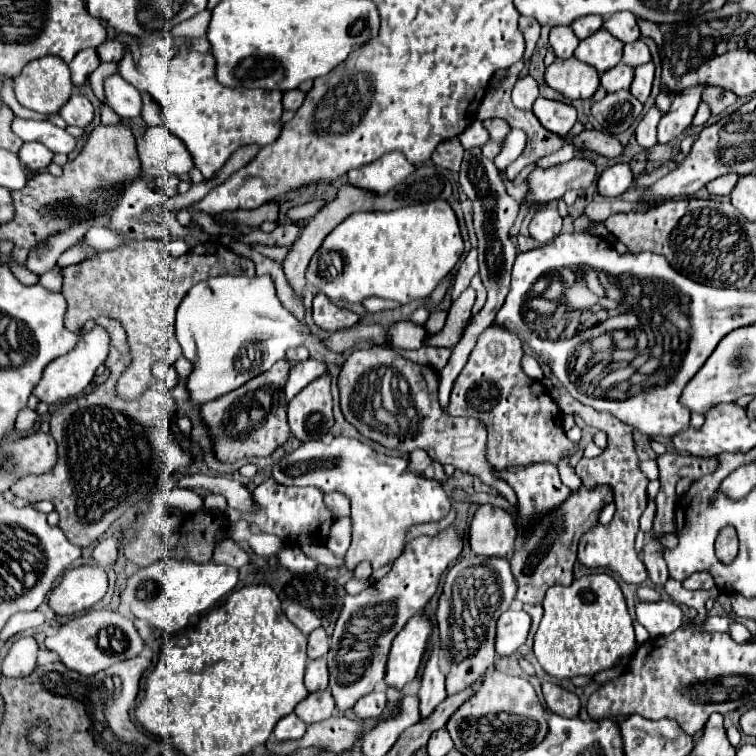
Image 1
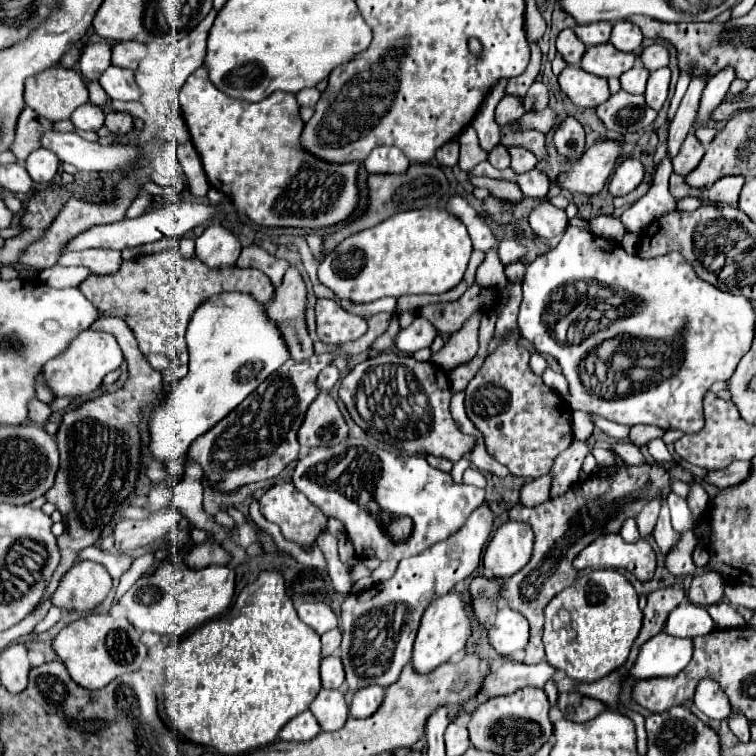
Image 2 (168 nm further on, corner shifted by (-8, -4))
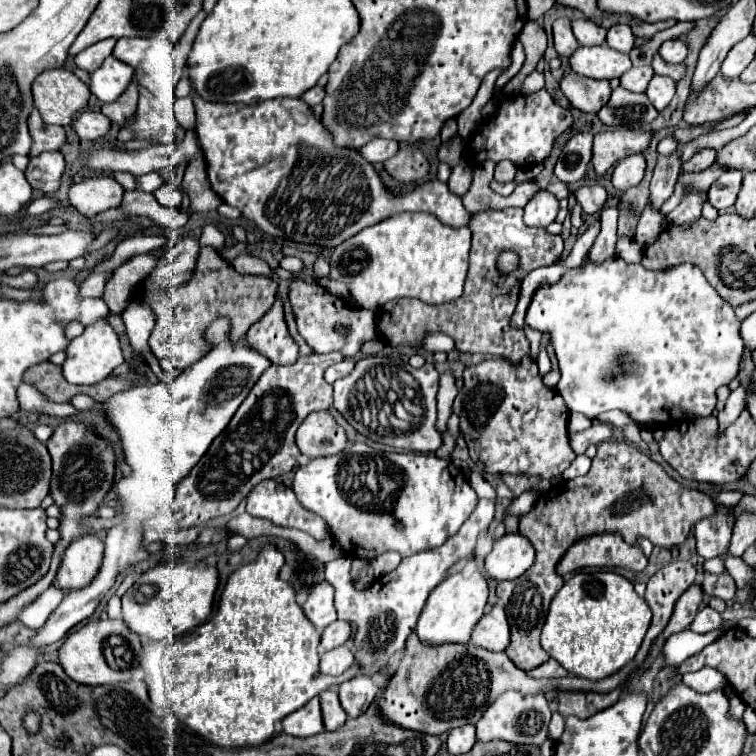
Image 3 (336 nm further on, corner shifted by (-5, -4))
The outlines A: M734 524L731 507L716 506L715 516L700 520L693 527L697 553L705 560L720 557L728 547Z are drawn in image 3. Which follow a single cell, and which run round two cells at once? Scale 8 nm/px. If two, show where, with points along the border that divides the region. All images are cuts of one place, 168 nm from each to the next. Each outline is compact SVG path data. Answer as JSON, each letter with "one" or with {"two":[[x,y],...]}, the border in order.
{"A":"one"}

